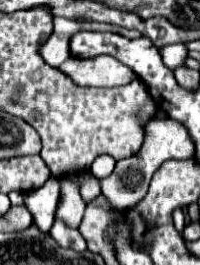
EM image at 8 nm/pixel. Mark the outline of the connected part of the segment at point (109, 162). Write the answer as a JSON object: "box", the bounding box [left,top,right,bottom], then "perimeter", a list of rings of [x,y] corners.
{"box":[90,155,116,179],"perimeter":[[[100,155],[100,157],[92,163],[92,167],[90,167],[90,169],[92,169],[92,173],[94,173],[96,177],[100,177],[100,179],[102,179],[102,177],[108,177],[108,175],[112,173],[114,163],[116,163],[116,161],[114,161],[110,155]]]}

